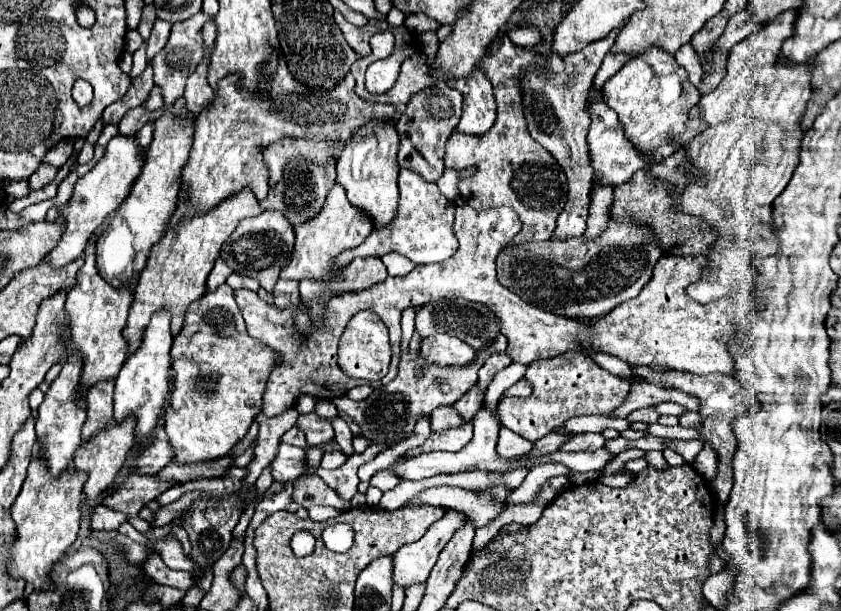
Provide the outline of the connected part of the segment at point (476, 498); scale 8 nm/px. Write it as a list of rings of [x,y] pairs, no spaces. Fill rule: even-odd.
[[[432,487],[418,493],[412,503],[428,503],[442,508],[452,508],[474,519],[474,527],[484,527],[492,523],[502,511],[504,503],[494,503],[488,491],[468,491],[460,487]]]

